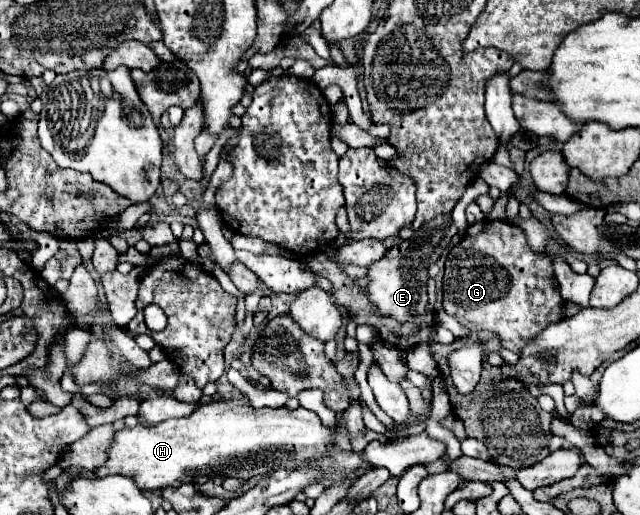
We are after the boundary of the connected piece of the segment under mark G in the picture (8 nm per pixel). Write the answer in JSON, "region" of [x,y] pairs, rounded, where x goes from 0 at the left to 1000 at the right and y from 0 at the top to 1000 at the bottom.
{"region":[[[758,425],[752,433],[736,437],[727,449],[720,472],[711,476],[698,495],[695,542],[692,542],[692,596],[733,643],[764,639],[783,654],[789,678],[814,685],[817,674],[830,666],[852,635],[883,619],[880,608],[883,584],[877,577],[877,561],[867,557],[864,546],[867,546],[864,503],[848,491],[836,491],[827,480],[817,445],[792,429]]]}

